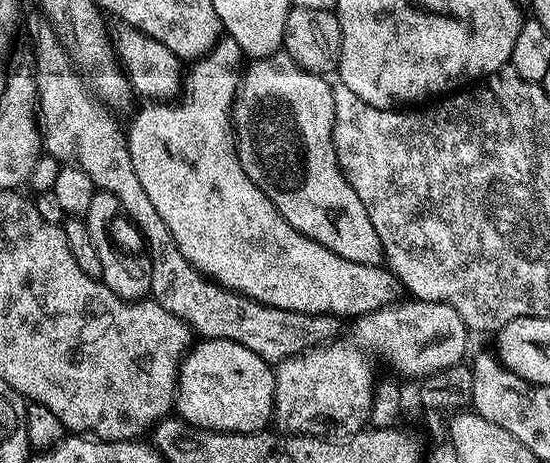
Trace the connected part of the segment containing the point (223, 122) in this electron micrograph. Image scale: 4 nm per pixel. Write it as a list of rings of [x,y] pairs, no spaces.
[[[229,37],[219,39],[204,58],[191,66],[194,67],[191,71],[189,68],[185,72],[184,94],[180,101],[173,105],[166,101],[151,102],[131,121],[130,131],[128,127],[126,148],[132,157],[132,169],[136,169],[136,178],[144,193],[148,193],[152,209],[156,209],[156,213],[160,213],[160,221],[168,225],[174,244],[205,278],[270,307],[309,315],[357,317],[399,302],[400,284],[393,271],[382,265],[360,265],[321,247],[292,226],[278,212],[276,205],[272,205],[270,198],[244,173],[238,160],[232,118],[240,78],[234,67],[241,68],[243,63],[240,45]]]

